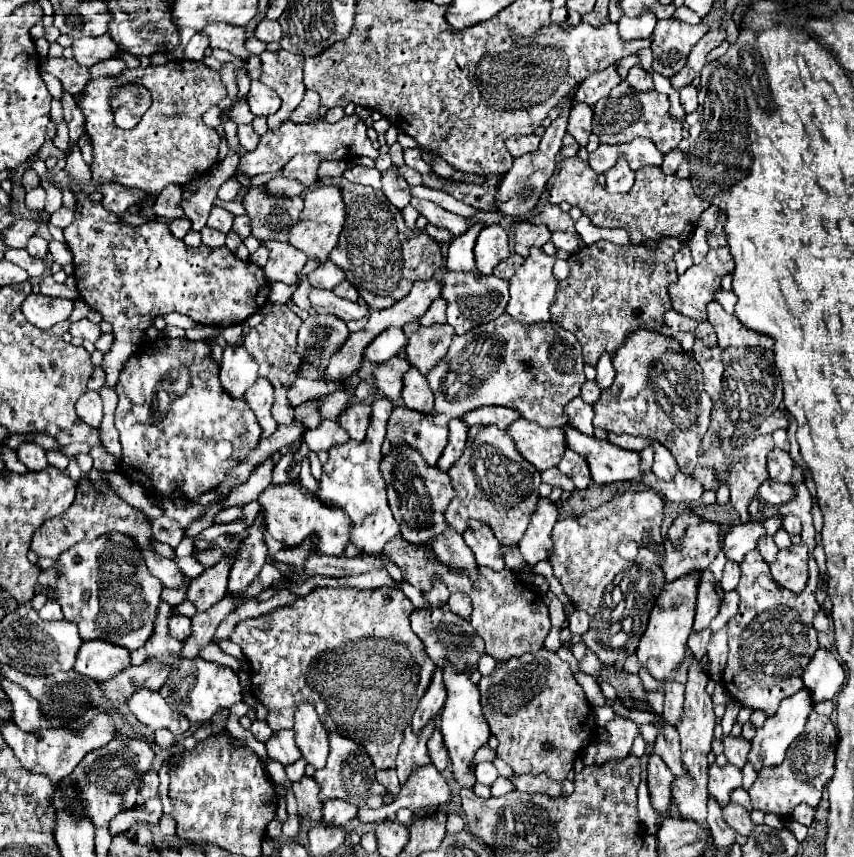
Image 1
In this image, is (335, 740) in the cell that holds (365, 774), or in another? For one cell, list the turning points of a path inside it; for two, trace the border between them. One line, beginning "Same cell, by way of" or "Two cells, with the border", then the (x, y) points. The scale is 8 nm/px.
Same cell, by way of (353, 755)

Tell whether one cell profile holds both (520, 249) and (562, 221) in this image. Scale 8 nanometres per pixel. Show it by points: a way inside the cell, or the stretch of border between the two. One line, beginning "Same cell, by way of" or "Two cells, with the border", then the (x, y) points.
Two cells, with the border (527, 221), (531, 222), (532, 224), (546, 225), (547, 229), (549, 229), (550, 232), (552, 232)

